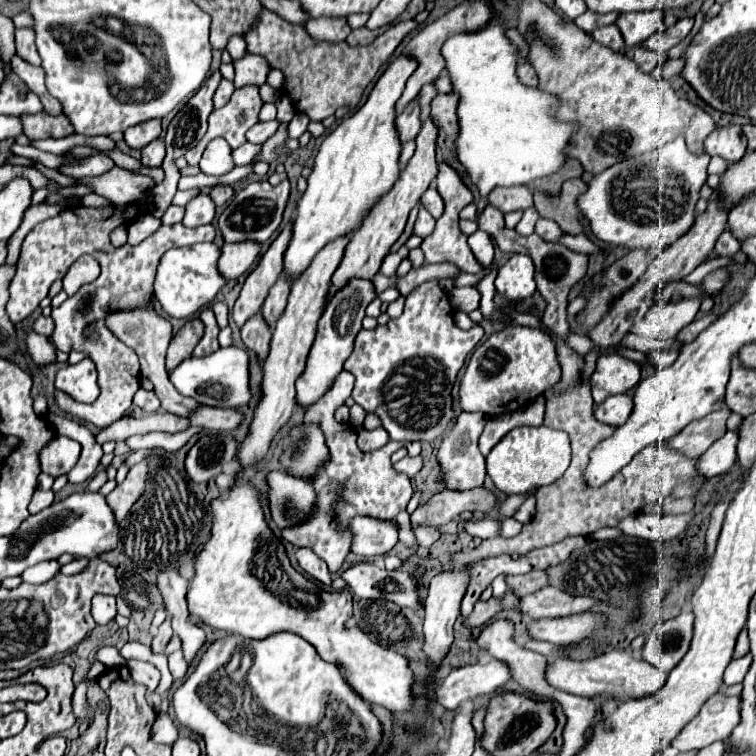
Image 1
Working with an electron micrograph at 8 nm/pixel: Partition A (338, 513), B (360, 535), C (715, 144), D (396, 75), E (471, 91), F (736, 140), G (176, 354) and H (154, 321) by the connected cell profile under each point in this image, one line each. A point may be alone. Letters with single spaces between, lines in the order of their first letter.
A
B
C F
D
E
G
H

